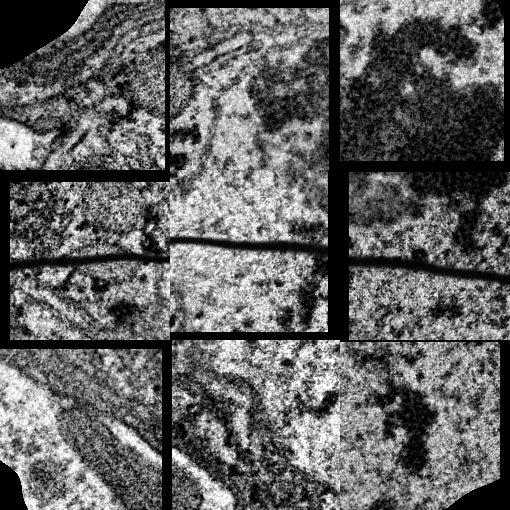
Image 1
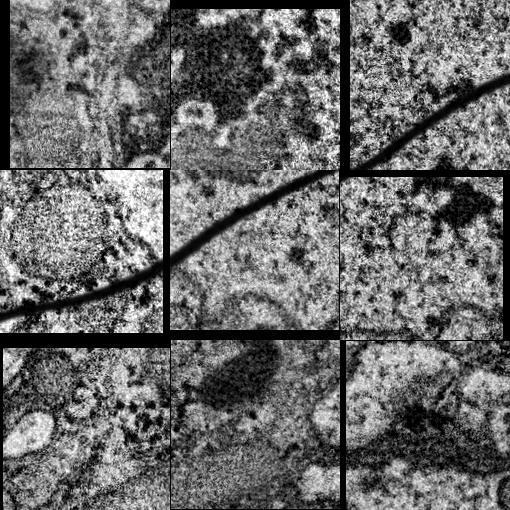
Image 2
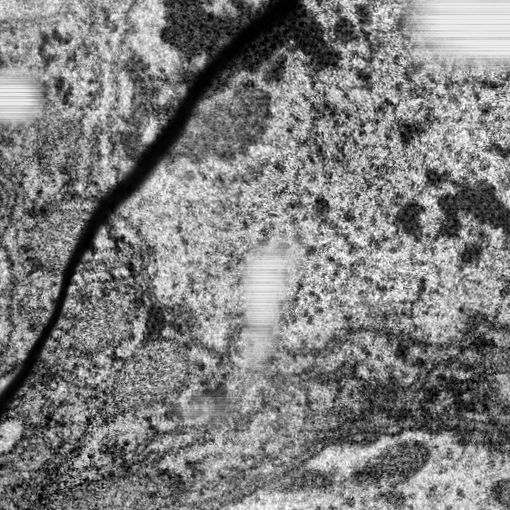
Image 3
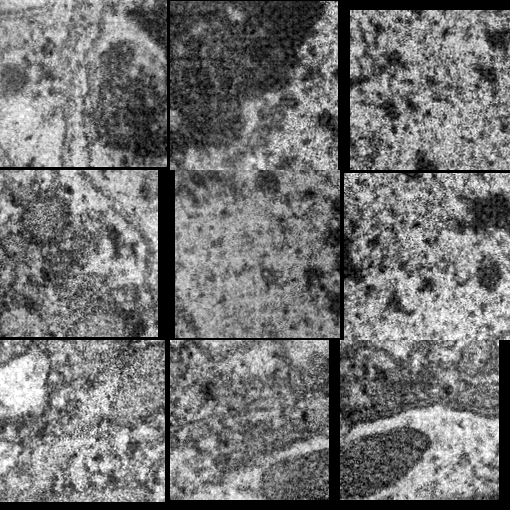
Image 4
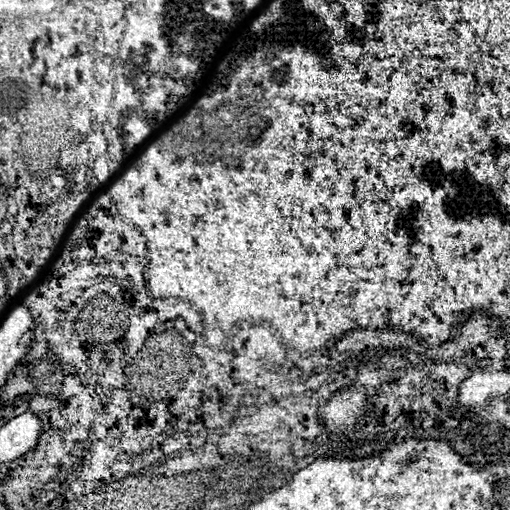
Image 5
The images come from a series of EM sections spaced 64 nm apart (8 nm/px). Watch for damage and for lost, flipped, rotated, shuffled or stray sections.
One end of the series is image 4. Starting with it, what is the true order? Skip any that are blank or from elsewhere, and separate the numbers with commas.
4, 1, 3, 5, 2

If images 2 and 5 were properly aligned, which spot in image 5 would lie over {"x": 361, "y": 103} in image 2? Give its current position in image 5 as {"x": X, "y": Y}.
{"x": 335, "y": 81}

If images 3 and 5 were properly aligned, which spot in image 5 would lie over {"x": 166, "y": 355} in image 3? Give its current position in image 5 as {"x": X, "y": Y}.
{"x": 168, "y": 355}

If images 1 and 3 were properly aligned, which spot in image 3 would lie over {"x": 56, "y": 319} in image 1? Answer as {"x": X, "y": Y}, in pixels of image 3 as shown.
{"x": 175, "y": 454}

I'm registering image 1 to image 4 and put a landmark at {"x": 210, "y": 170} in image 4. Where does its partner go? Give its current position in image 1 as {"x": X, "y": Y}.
{"x": 283, "y": 173}

